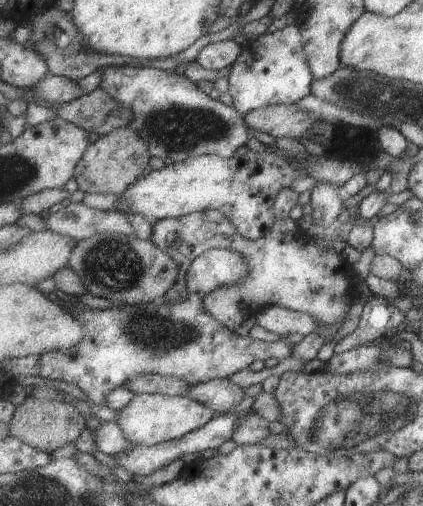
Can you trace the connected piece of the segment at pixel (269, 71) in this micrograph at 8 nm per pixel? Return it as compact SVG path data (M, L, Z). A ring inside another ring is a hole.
M297 24L288 25L254 40L253 45L243 51L243 59L251 71L231 71L228 86L232 106L241 115L273 104L295 104L309 95L312 75L305 59Z

